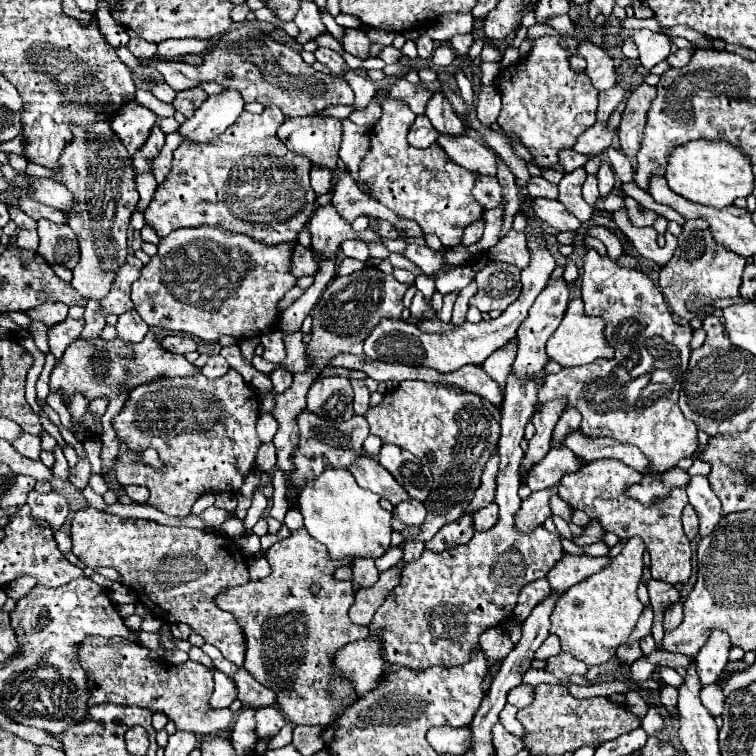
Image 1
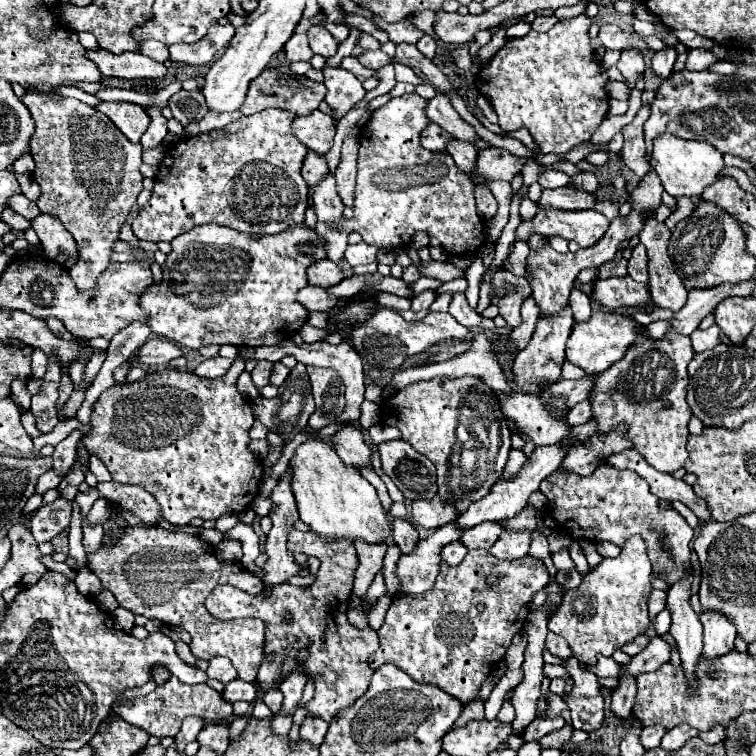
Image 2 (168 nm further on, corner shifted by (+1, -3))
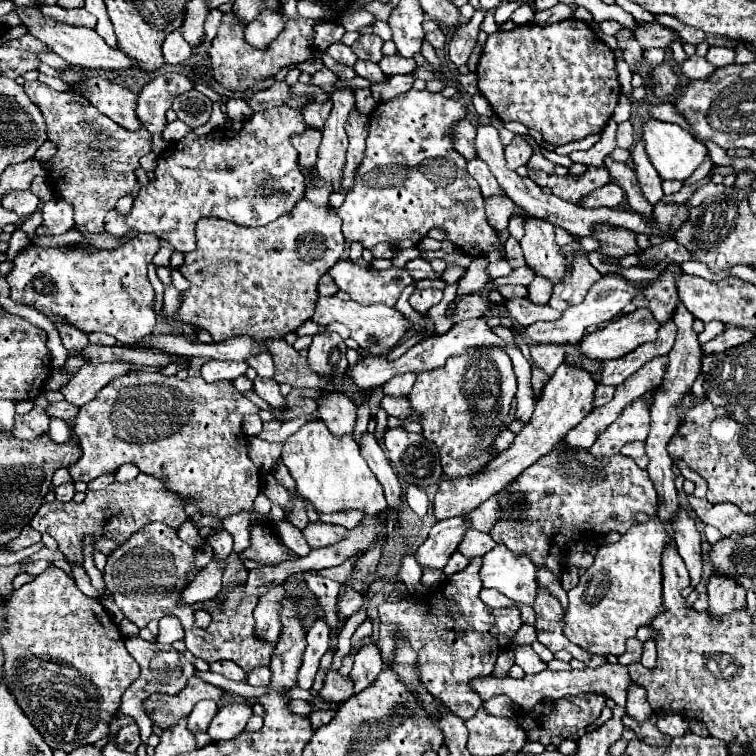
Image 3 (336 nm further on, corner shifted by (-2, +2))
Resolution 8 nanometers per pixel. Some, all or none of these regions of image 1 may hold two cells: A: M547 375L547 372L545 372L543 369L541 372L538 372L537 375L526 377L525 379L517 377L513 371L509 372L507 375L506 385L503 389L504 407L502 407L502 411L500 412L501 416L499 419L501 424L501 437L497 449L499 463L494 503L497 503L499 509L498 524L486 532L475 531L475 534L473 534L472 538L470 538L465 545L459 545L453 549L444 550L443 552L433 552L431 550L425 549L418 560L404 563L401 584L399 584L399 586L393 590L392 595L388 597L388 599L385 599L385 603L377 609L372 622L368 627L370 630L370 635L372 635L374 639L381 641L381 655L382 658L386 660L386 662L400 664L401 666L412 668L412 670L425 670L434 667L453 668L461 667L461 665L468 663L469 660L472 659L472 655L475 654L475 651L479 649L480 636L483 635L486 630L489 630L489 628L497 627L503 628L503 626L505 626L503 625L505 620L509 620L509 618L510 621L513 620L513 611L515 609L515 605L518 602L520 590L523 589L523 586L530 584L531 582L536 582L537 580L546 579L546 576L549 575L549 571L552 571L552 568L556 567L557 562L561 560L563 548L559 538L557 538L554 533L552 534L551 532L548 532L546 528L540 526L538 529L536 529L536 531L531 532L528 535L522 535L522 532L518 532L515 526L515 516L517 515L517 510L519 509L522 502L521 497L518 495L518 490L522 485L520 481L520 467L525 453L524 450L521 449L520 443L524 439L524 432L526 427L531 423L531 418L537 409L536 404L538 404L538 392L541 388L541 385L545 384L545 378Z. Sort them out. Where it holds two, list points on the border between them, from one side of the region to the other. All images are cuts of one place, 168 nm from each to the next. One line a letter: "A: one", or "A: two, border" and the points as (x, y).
A: one

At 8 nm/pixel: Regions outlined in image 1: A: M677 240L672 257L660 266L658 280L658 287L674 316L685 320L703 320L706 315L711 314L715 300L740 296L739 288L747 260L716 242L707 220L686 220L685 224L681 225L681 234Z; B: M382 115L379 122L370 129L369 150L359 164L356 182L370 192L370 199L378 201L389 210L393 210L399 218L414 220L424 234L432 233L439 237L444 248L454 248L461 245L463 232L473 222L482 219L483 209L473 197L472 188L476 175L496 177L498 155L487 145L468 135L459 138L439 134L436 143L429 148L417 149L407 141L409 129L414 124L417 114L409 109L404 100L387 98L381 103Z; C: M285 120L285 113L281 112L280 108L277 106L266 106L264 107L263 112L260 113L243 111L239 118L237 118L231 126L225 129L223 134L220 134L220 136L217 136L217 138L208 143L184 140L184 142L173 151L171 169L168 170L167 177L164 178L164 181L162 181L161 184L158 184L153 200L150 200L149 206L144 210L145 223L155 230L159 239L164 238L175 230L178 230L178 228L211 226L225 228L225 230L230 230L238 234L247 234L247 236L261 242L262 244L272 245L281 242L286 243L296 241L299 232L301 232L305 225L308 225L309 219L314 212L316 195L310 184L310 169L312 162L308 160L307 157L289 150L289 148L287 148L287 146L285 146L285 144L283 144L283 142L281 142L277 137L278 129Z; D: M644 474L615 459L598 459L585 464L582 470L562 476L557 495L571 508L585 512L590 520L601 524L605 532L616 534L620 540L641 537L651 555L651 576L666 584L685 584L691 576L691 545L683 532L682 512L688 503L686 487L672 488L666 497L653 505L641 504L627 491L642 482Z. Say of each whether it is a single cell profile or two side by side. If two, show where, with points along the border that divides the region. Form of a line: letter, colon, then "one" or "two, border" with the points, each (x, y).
A: one
B: two, border (436, 143), (455, 163), (475, 175)
C: one
D: one

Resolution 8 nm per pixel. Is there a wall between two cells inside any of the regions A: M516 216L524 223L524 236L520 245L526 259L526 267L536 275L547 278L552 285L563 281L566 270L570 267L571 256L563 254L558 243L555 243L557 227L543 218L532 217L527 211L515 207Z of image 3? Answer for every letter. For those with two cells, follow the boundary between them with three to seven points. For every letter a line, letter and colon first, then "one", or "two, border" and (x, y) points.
A: one

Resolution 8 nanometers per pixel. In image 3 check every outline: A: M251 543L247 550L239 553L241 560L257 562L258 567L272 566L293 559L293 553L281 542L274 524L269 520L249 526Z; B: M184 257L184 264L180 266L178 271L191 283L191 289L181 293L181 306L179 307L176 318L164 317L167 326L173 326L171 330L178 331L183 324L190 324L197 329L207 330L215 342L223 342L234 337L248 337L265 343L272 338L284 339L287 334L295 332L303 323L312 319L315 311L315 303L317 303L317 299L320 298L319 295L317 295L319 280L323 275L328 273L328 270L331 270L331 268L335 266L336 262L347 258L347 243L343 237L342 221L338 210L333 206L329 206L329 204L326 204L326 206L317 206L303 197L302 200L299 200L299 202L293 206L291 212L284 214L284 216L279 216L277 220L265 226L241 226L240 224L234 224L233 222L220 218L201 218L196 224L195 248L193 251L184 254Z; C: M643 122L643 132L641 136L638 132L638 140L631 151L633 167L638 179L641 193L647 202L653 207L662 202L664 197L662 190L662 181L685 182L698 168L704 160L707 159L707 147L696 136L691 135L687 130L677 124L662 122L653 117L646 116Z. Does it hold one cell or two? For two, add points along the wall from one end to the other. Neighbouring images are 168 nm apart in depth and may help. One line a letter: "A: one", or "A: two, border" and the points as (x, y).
A: one
B: one
C: two, border (638, 139), (643, 142), (648, 160), (662, 180)

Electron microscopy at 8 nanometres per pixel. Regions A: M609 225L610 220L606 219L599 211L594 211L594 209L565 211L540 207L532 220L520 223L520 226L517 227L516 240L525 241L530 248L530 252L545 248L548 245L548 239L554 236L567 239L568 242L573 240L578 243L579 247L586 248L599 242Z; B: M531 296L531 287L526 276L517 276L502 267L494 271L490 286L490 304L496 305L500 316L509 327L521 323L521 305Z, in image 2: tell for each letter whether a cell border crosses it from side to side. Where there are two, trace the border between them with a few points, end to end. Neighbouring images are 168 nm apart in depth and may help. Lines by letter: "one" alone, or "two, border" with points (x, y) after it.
A: two, border (549, 237), (532, 232), (526, 241)
B: one

